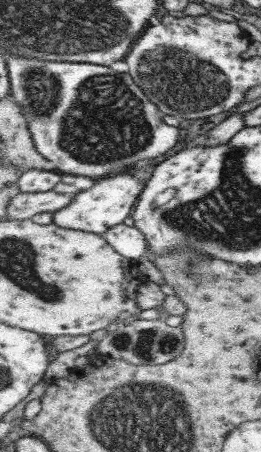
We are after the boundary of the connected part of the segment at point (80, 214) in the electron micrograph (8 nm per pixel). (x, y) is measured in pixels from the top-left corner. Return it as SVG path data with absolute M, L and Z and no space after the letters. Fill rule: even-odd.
M133 169L122 171L120 174L111 174L107 178L93 180L90 188L80 191L72 197L72 205L56 211L52 215L55 224L67 229L88 231L105 235L112 227L119 226L131 215L135 201L139 201L146 182L133 175Z

